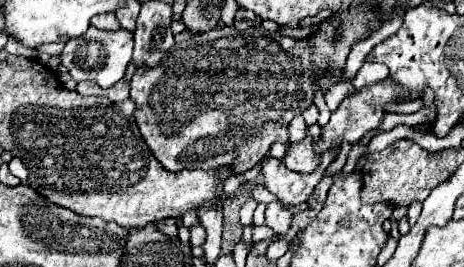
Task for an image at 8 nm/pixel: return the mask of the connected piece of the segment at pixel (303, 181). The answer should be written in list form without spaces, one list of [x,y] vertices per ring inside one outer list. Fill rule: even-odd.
[[[326,151],[321,156],[319,169],[315,169],[315,173],[309,175],[301,175],[295,171],[289,171],[283,161],[279,159],[271,159],[265,157],[259,163],[259,173],[263,175],[263,185],[277,195],[277,199],[281,199],[287,205],[301,205],[309,199],[311,191],[315,189],[315,185],[321,181],[323,172],[337,157],[337,153]]]

